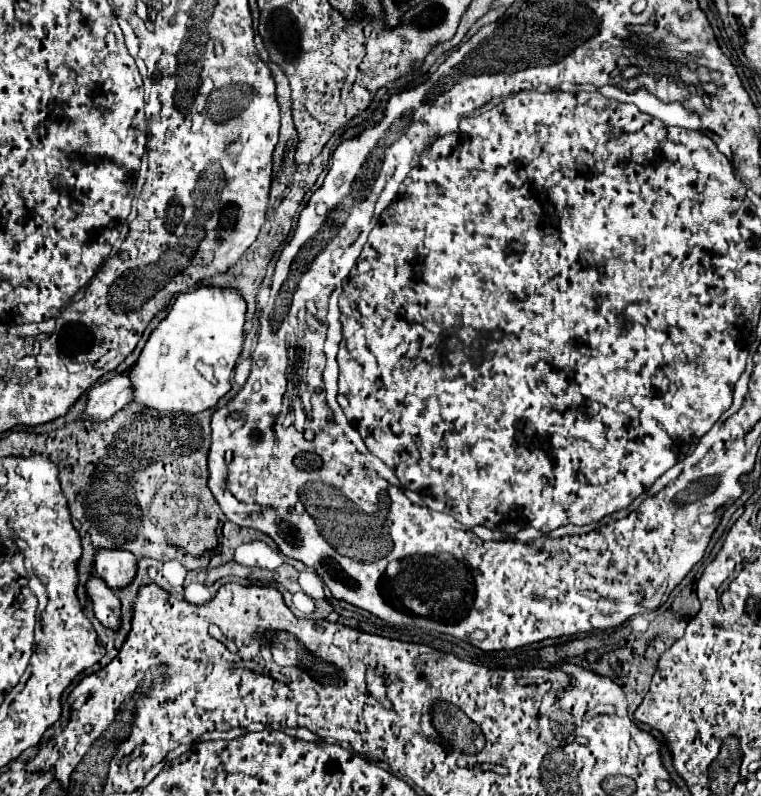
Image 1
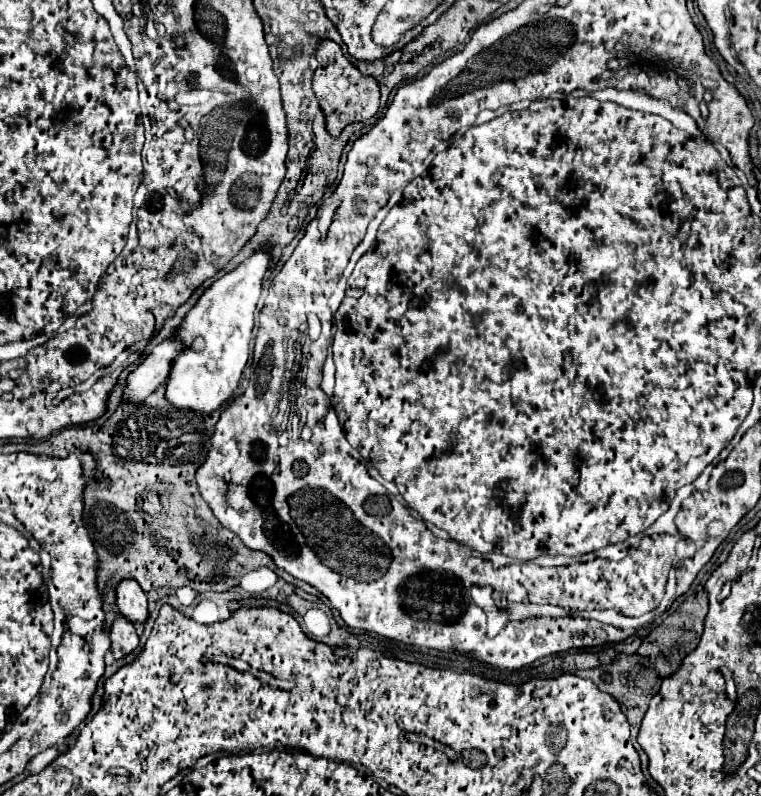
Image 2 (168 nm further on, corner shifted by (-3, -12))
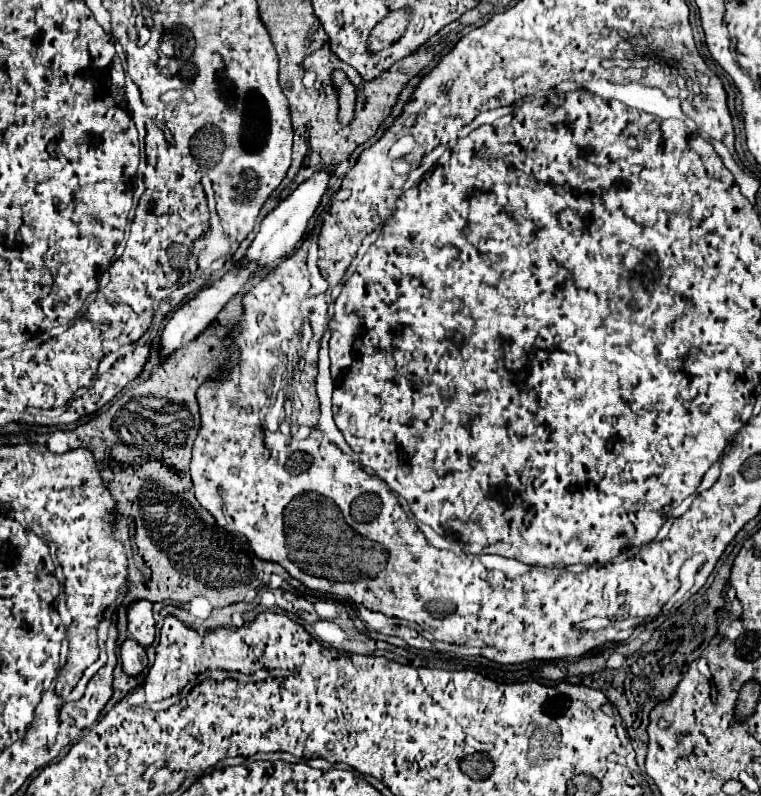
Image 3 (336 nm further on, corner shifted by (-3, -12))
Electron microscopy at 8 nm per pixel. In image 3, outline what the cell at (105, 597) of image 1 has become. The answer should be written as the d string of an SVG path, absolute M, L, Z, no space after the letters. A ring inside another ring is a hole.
M131 638L125 640L123 646L121 646L121 664L123 664L125 674L129 674L129 676L143 674L143 670L147 668L145 648Z

